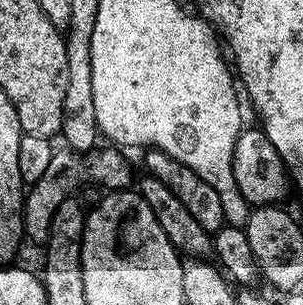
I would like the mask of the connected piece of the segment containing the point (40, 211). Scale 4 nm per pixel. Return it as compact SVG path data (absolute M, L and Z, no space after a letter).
M61 147L54 152L51 167L47 167L47 175L35 184L28 186L25 194L25 237L28 240L43 243L49 234L49 220L55 215L59 203L74 196L81 181L90 181L93 185L102 185L105 191L125 191L133 181L133 169L124 157L122 150L117 147L101 149L94 147L88 153L75 153L68 147Z

